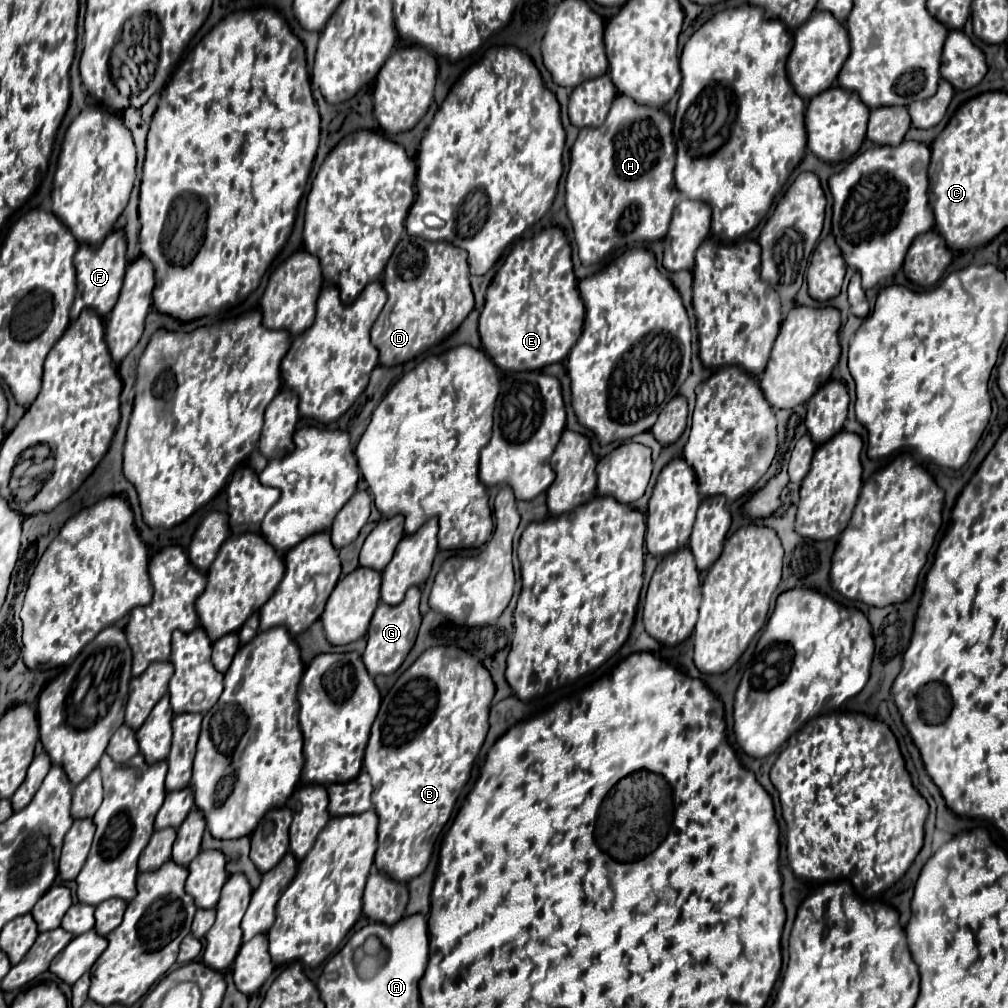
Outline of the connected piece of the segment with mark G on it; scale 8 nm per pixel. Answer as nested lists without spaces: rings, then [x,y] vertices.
[[[411,587],[411,591],[407,591],[403,603],[399,603],[399,605],[381,603],[377,607],[377,611],[375,611],[375,615],[371,619],[369,631],[367,631],[367,649],[363,653],[363,663],[365,663],[371,677],[391,675],[405,661],[407,653],[411,651],[411,647],[415,643],[419,625],[421,625],[419,597],[421,597],[421,591],[417,587]]]

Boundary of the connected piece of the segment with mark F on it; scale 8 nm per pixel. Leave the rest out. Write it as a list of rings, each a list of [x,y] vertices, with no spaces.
[[[113,231],[99,247],[87,247],[87,245],[79,247],[73,259],[75,271],[77,271],[77,295],[71,307],[71,321],[75,321],[81,309],[85,307],[95,309],[103,317],[111,313],[111,309],[117,303],[121,285],[123,285],[123,277],[125,277],[125,267],[127,267],[125,249],[127,249],[127,241],[121,231]]]

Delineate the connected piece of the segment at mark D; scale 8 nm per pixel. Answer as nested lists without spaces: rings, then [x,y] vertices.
[[[403,235],[385,267],[383,287],[389,299],[371,329],[371,343],[379,349],[379,363],[385,367],[399,365],[415,357],[415,353],[439,343],[451,335],[473,309],[467,251],[447,241],[433,243]]]

